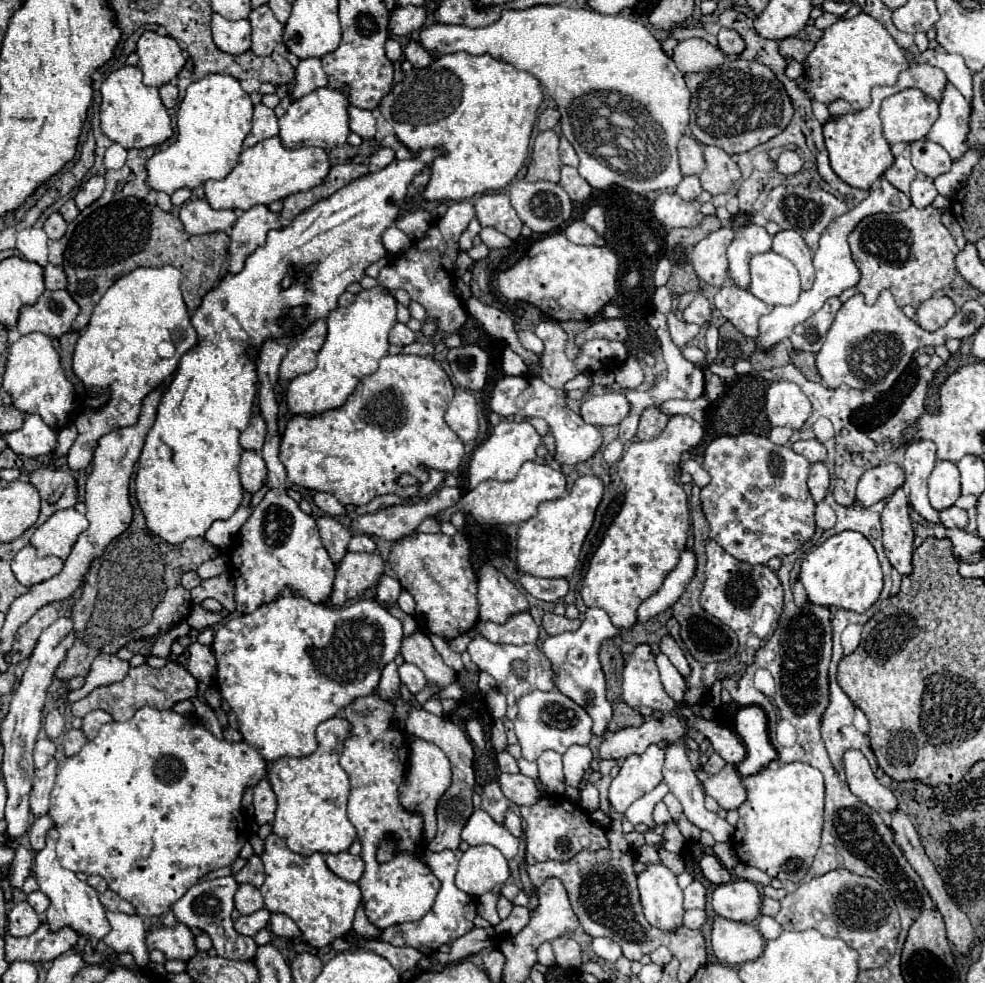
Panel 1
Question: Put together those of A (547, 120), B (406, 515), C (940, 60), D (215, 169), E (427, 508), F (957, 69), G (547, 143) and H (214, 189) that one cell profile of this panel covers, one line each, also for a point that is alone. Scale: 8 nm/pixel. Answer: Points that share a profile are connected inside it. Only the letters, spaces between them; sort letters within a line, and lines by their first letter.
A
B E
C F
D
G
H

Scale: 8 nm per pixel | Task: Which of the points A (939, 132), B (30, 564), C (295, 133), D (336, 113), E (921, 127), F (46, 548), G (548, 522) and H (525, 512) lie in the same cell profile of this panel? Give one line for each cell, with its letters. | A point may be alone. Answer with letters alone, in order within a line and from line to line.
A
B
C D
E
F
G
H

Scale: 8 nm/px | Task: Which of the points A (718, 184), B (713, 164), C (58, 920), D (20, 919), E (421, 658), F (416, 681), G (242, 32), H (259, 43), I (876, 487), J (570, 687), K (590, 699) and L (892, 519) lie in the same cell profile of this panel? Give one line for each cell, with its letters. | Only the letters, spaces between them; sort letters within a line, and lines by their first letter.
A B
C
D
E
F
G
H
I
J K
L

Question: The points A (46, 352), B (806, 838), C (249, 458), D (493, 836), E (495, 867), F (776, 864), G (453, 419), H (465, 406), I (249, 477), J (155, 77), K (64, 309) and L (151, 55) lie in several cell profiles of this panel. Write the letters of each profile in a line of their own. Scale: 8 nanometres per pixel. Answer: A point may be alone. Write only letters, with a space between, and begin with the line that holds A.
A
B F
C I
D
E
G H
J L
K

